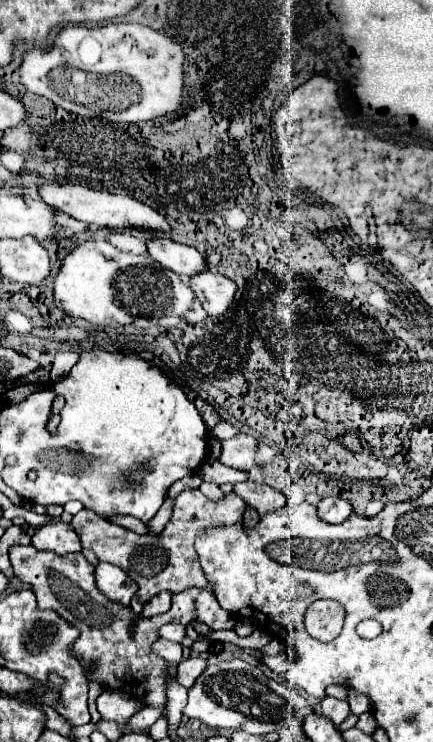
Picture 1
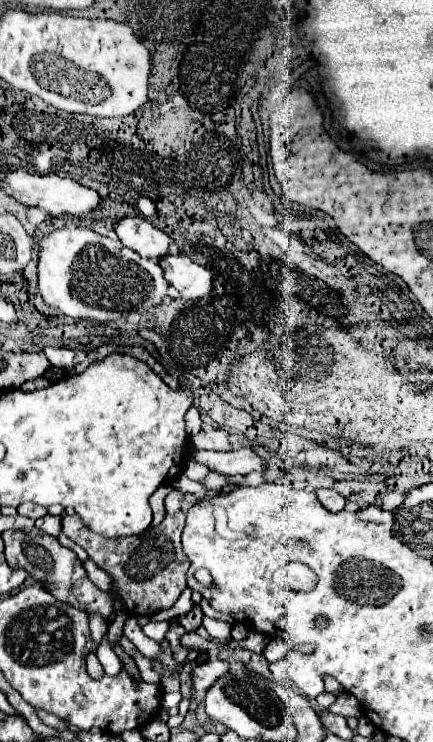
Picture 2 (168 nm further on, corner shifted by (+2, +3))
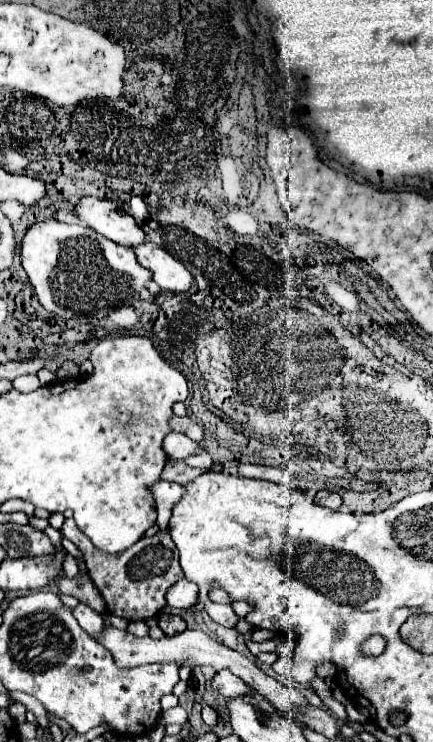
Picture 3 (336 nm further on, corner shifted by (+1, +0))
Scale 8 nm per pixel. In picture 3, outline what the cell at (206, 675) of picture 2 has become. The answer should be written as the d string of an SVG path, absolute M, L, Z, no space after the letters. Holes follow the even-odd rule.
M219 670L215 674L215 678L211 680L211 686L215 692L219 692L225 698L251 694L251 690L245 686L245 682L241 682L241 678L237 678L235 674L231 674L231 670Z

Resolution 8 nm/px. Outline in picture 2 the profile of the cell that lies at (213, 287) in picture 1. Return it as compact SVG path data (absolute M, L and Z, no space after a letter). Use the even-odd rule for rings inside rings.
M168 253L162 259L158 259L160 267L164 269L164 279L186 299L202 299L204 295L208 295L212 291L212 275L206 267L196 265L194 261L190 261L188 257L184 257L182 253Z

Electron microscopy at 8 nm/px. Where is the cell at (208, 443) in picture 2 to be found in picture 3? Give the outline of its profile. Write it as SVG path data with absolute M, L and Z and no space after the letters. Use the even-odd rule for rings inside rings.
M173 416L173 418L171 418L171 428L173 428L175 432L181 432L181 434L189 436L189 438L195 440L195 442L203 442L203 438L205 438L205 430L203 430L203 426L197 424L195 420L187 418L187 416L183 416L183 418Z

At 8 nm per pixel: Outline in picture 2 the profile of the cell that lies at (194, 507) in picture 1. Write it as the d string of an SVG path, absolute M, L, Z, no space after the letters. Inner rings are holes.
M172 491L166 497L166 517L158 527L150 527L138 537L126 537L126 539L102 539L98 533L90 531L78 515L64 515L62 531L72 541L76 541L80 547L86 549L88 557L104 569L112 577L112 589L120 597L124 613L134 617L150 617L158 611L170 609L180 593L186 589L186 571L190 567L190 561L186 559L180 535L186 521L186 511L198 501L194 495L184 495L178 491Z

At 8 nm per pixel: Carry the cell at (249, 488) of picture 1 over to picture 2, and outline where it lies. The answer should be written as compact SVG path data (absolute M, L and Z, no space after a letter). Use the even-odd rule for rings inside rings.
M208 471L208 475L206 475L200 483L202 483L206 489L220 491L220 489L224 489L224 487L230 485L230 483L240 485L240 479L236 479L236 477L226 477L226 475L220 475L220 473L216 473L216 471Z

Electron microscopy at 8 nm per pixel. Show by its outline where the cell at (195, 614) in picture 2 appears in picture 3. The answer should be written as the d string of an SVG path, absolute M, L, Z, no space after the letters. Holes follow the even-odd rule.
M159 614L157 618L157 624L159 628L167 634L167 636L173 636L177 632L183 632L187 626L185 626L185 620L181 616L175 616L175 614Z

